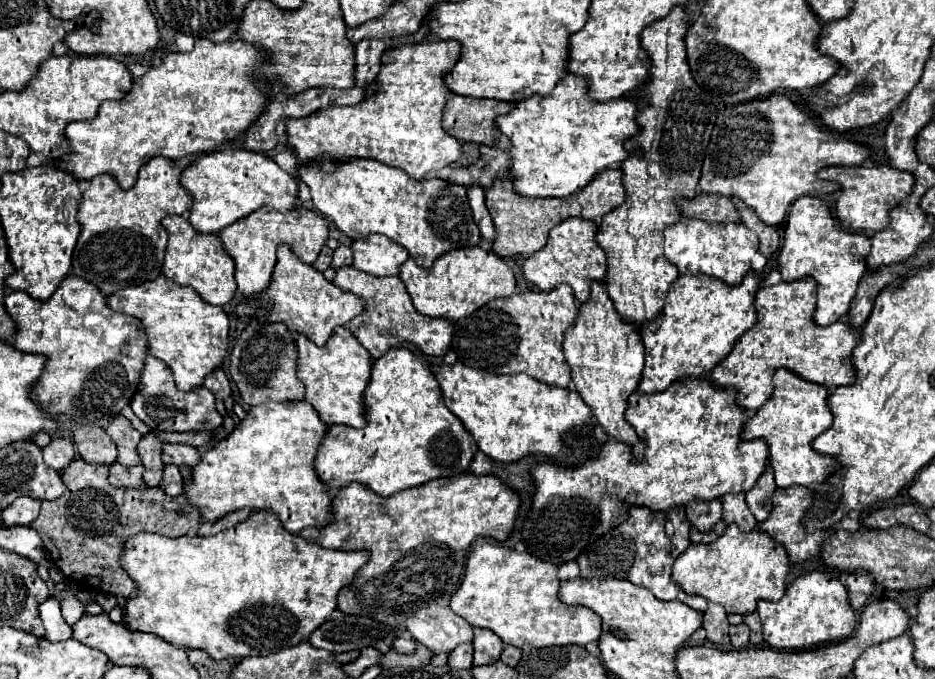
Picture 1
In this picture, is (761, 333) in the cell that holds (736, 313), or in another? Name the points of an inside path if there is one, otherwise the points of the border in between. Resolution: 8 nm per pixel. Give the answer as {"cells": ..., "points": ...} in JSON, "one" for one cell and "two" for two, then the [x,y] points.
{"cells":"two","points":[[734,347],[737,339],[744,335],[745,331],[752,329],[753,325],[757,323],[758,315],[757,309],[755,309],[756,294]]}

